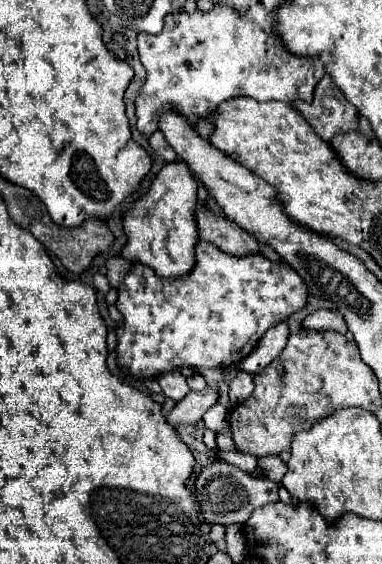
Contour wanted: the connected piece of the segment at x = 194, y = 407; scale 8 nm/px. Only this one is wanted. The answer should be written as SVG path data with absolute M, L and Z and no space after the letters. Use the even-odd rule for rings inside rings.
M205 389L205 391L189 391L183 401L175 405L171 413L167 413L167 423L173 425L175 429L179 425L197 425L205 411L219 399L219 393L215 389Z

